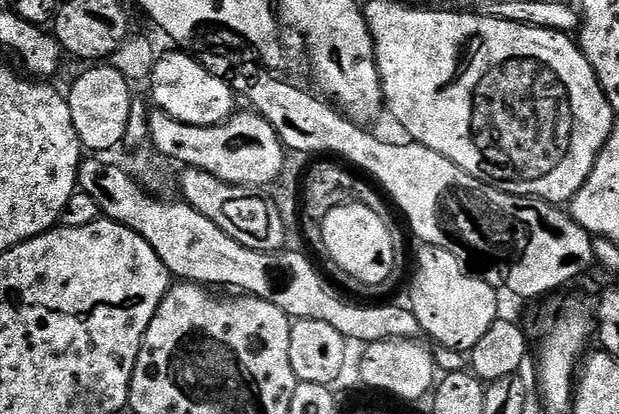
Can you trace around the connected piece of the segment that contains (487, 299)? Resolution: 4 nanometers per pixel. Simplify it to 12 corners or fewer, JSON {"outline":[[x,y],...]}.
{"outline":[[449,251],[416,256],[410,309],[425,337],[471,353],[498,292]]}

